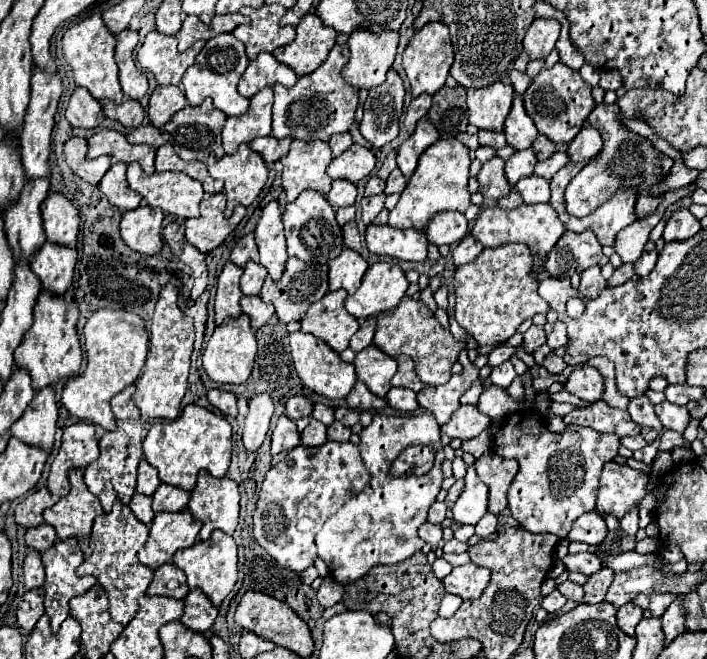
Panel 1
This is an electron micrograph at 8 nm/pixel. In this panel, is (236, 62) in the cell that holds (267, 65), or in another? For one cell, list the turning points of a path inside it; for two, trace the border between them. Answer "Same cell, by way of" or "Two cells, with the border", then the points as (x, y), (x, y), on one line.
Two cells, with the border (249, 99), (239, 94), (237, 86), (250, 61)

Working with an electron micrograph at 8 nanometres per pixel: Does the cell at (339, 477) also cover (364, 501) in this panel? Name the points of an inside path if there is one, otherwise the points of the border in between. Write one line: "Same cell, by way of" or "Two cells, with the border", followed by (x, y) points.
Two cells, with the border (327, 520), (345, 502), (348, 502), (353, 496), (364, 490), (366, 483), (369, 483), (371, 479), (370, 472), (362, 461), (358, 445)

